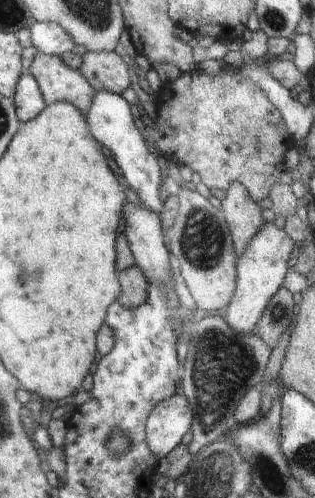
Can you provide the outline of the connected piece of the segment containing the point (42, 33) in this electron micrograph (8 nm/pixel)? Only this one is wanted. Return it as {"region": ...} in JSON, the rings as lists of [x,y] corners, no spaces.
{"region":[[[35,22],[30,31],[33,46],[38,52],[60,57],[74,47],[70,34],[54,22]]]}

